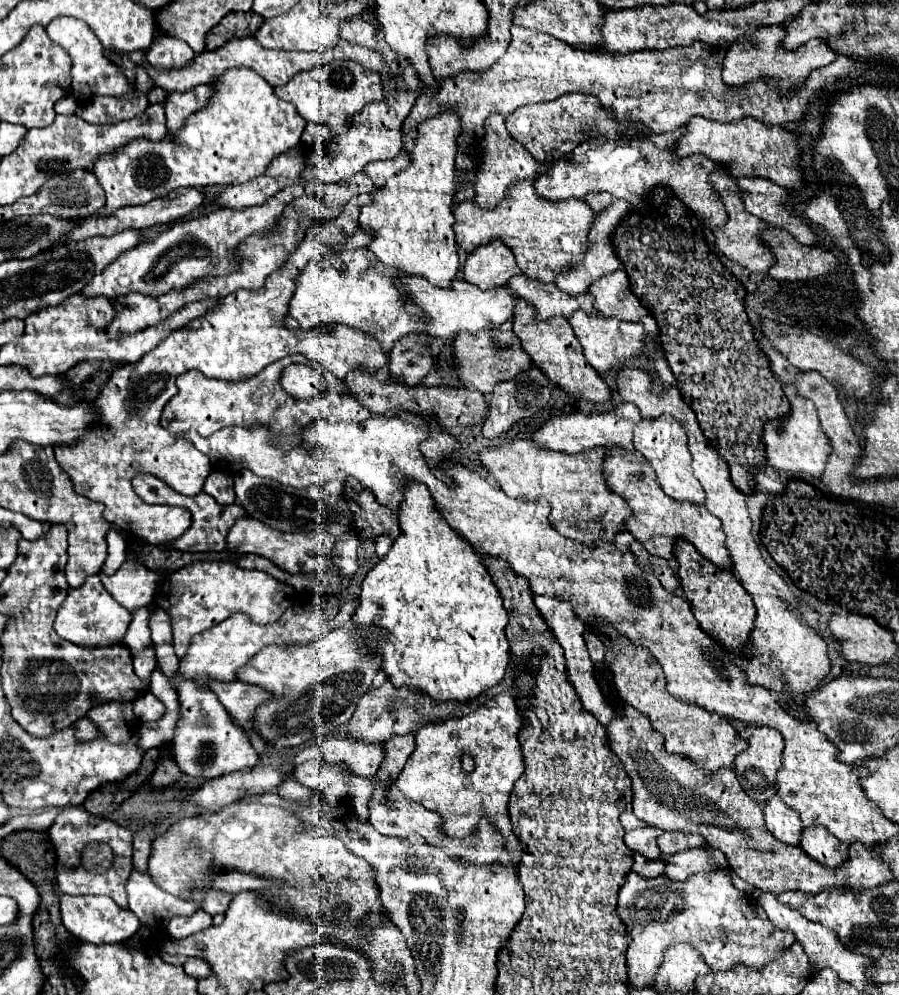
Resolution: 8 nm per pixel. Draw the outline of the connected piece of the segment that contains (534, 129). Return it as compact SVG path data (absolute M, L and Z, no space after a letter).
M568 94L568 96L560 96L552 102L544 102L544 104L534 104L534 106L522 106L518 110L514 110L508 118L506 118L506 130L510 132L510 136L518 142L522 142L526 146L526 150L542 164L556 164L556 160L560 160L562 156L566 156L568 152L572 152L572 148L582 142L588 140L590 136L584 132L584 128L594 128L600 136L610 138L610 140L618 140L618 124L614 118L608 116L608 112L604 110L604 106L594 98L594 96L584 96L584 94Z

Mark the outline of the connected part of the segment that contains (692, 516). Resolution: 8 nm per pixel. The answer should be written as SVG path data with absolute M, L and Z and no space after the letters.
M610 448L608 458L604 460L604 474L608 476L608 486L626 498L628 506L632 508L632 518L628 520L626 528L628 532L644 544L644 548L660 558L672 560L674 556L674 546L682 538L694 548L708 558L714 566L718 568L734 568L732 560L728 558L728 548L724 544L724 532L720 526L720 520L710 514L706 508L698 508L694 504L686 502L676 502L664 490L660 488L654 470L646 464L644 456L640 452L624 452L620 448Z

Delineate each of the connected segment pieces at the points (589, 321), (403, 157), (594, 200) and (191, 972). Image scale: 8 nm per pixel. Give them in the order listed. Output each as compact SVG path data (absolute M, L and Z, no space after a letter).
M578 310L568 322L574 328L578 342L582 344L588 364L594 370L598 370L600 374L610 372L614 366L618 368L618 366L626 364L630 358L638 356L646 346L648 336L646 336L642 322L624 322L624 320L616 320L616 318L594 318L582 310Z
M402 150L396 158L368 164L368 168L364 168L364 174L370 176L370 180L376 184L376 188L382 188L388 178L396 176L398 172L402 172L408 164L410 164L410 156L406 154L406 150Z
M590 194L588 198L586 198L586 202L588 202L588 206L594 210L594 212L602 212L604 208L608 208L608 204L612 204L612 196L608 196L608 194Z
M192 958L192 960L186 960L184 964L184 972L188 972L188 976L194 976L194 978L202 978L202 976L210 976L212 974L212 968L208 968L208 964L200 958Z

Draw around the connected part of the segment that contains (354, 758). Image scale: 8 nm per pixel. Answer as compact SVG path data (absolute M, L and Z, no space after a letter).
M328 738L320 742L326 762L346 762L348 768L362 778L374 778L380 762L384 760L382 744L362 744L348 738Z

